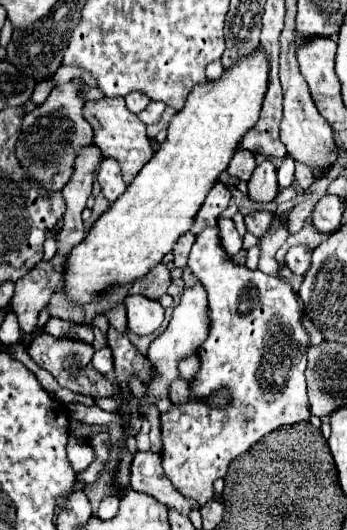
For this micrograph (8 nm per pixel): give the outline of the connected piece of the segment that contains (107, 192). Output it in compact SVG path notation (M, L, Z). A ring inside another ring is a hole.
M102 158L100 170L98 170L98 182L100 182L102 192L104 192L104 196L106 196L108 202L114 202L126 190L126 184L122 180L120 166L116 164L116 160Z

